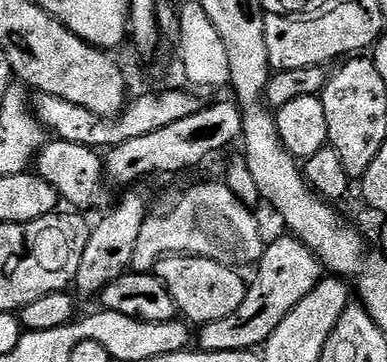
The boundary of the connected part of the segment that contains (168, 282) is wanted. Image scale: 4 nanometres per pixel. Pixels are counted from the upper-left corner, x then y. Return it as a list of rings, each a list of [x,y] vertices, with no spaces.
[[[169,254],[159,259],[153,273],[157,274],[164,288],[168,288],[168,292],[176,300],[179,315],[187,323],[201,324],[224,320],[224,316],[232,316],[232,312],[236,312],[236,308],[244,304],[248,282],[236,270],[233,265],[200,255]]]

